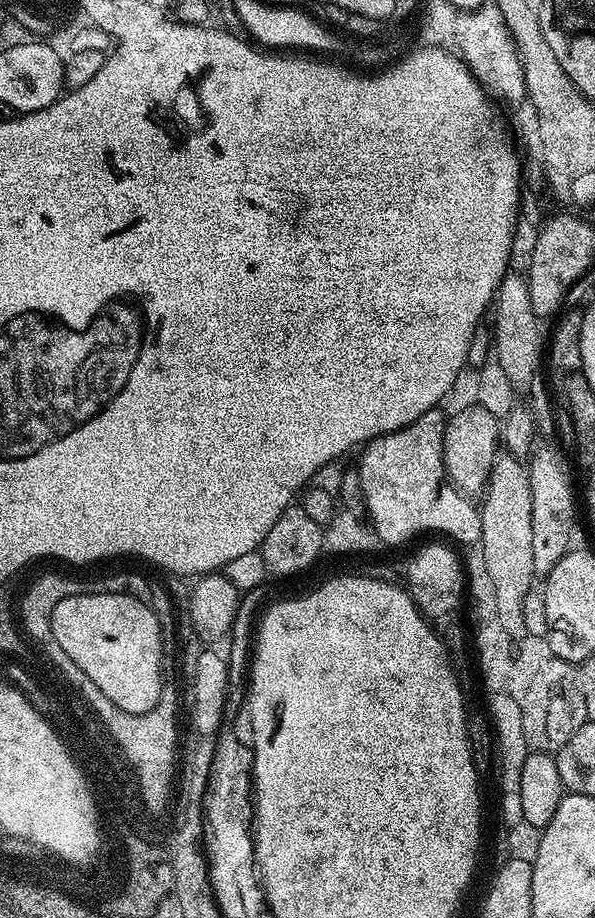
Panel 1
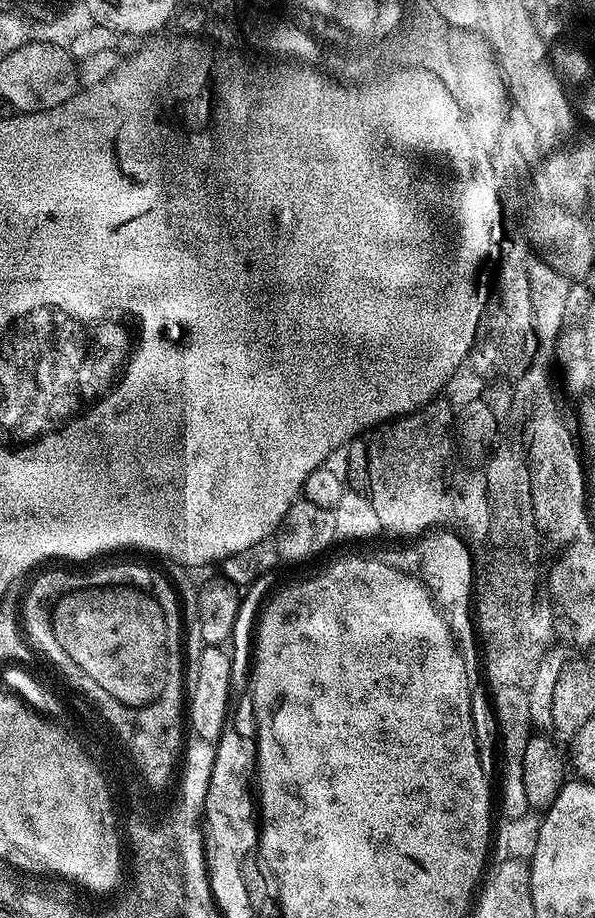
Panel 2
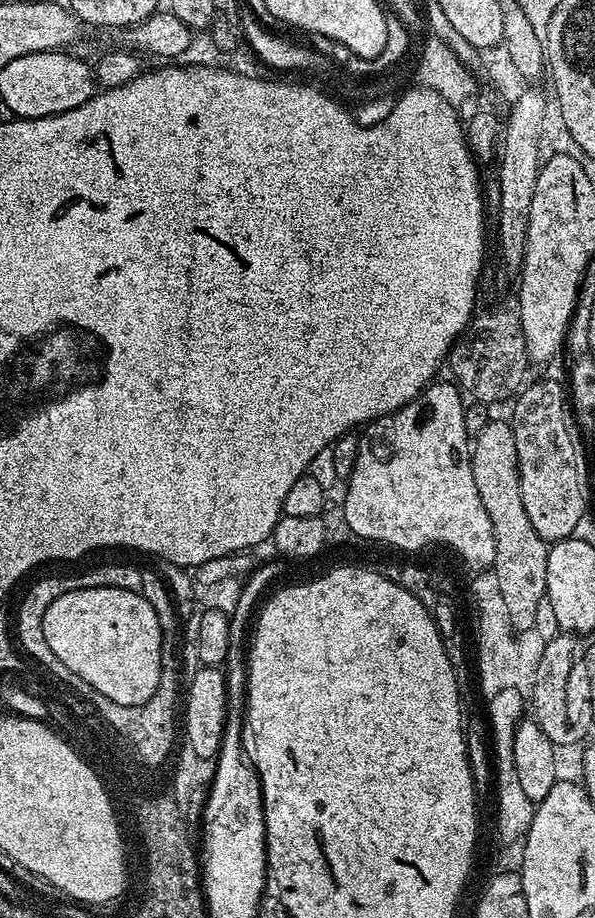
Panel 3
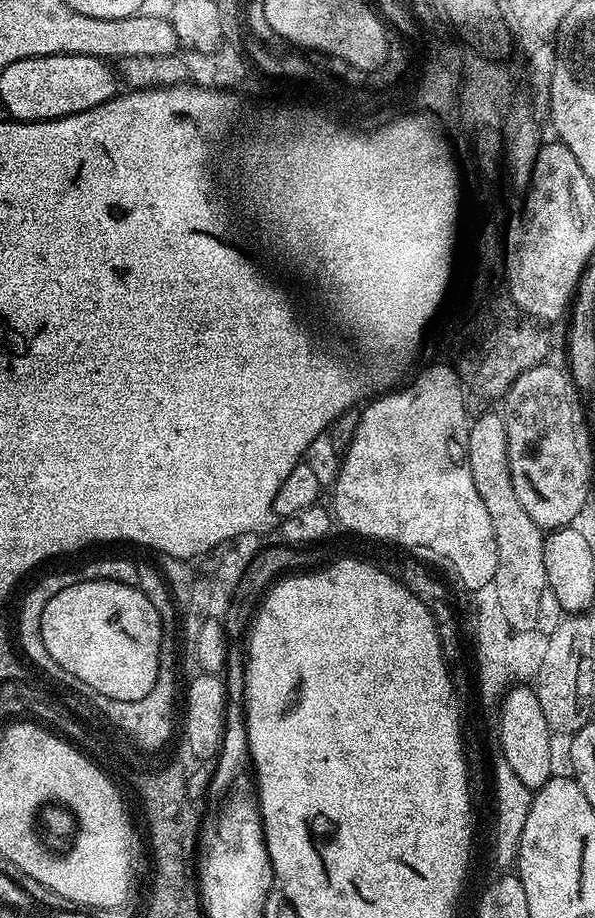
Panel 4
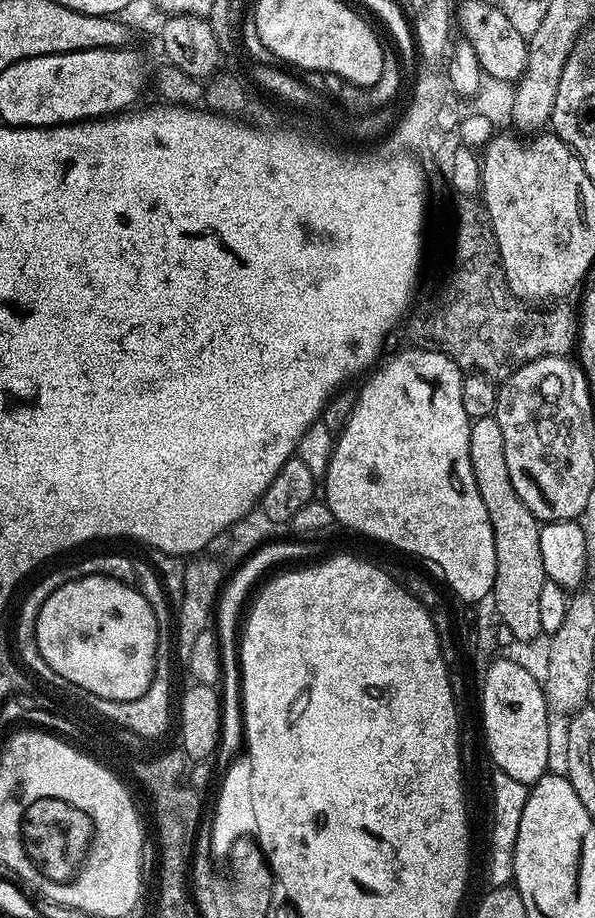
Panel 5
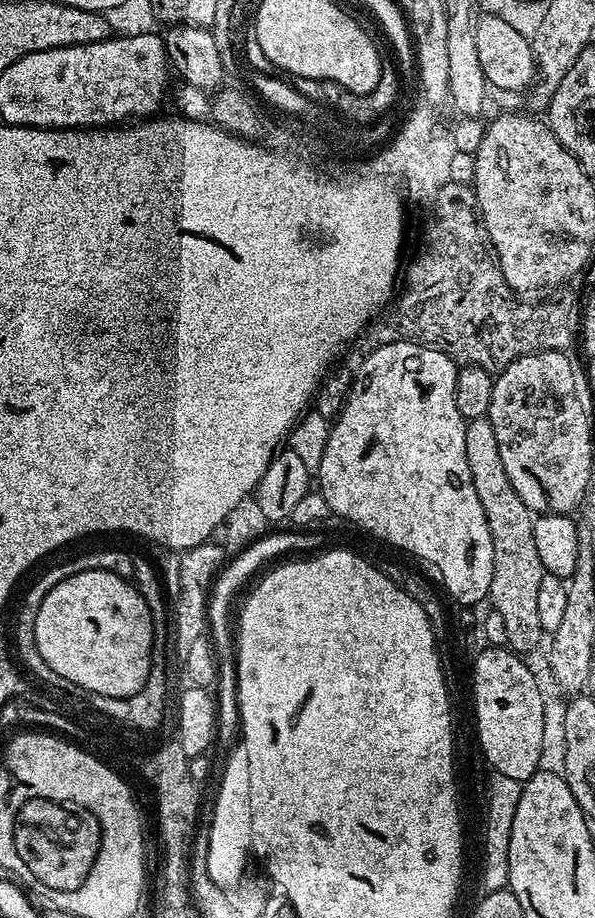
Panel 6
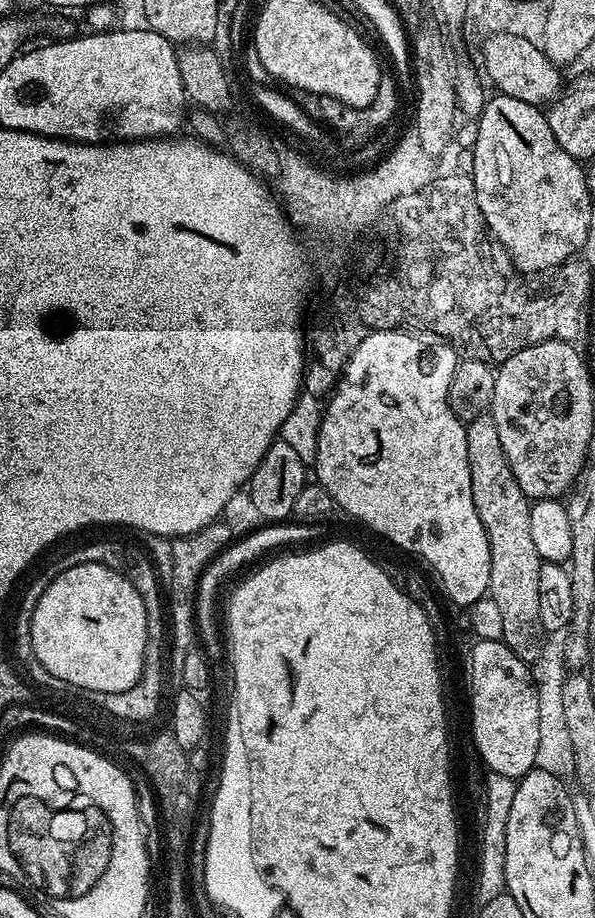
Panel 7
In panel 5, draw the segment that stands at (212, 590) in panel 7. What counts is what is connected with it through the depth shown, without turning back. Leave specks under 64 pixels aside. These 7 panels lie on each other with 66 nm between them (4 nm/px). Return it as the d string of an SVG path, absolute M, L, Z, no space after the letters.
M276 538L271 542L261 544L252 555L245 557L236 565L231 573L233 576L230 577L229 575L223 585L219 594L218 607L214 612L214 631L220 640L221 674L218 688L220 697L220 743L218 752L219 755L228 756L228 758L235 757L244 744L244 713L242 711L242 689L240 687L240 637L242 635L242 617L245 615L250 593L257 587L256 580L261 579L260 581L263 581L273 571L271 568L275 564L280 564L283 560L308 562L313 559L313 557L311 558L312 548L310 545L295 544L292 540L282 539Z

